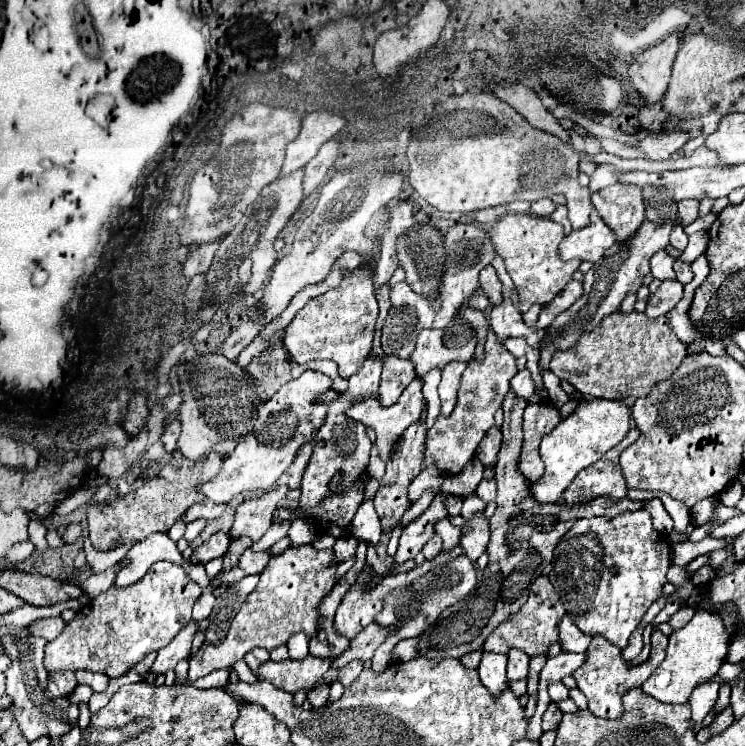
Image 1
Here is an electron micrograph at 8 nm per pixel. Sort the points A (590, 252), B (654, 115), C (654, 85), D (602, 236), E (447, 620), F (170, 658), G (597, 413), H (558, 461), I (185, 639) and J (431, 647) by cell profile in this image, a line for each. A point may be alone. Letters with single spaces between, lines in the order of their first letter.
A D
B
C
E J
F I
G H

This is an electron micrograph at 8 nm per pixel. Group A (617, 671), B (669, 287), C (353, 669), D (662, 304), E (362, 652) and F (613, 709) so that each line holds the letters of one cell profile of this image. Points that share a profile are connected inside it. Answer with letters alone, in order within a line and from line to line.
A F
B D
C
E

